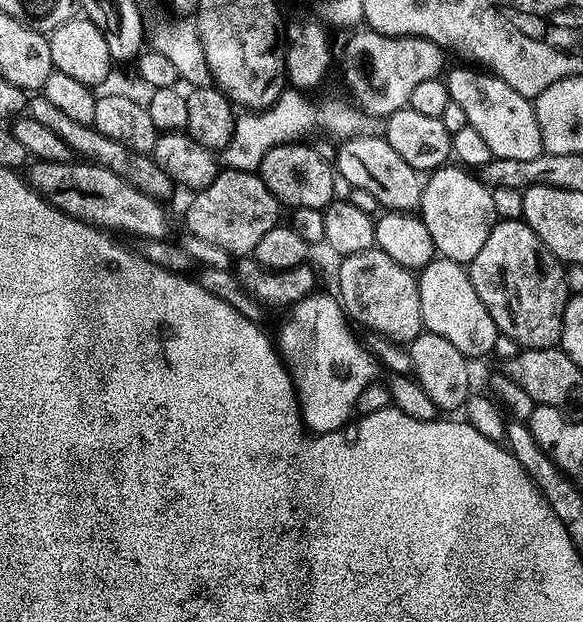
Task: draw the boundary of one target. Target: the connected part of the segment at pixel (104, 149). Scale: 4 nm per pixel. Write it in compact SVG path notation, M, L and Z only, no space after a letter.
M41 93L35 94L29 100L28 115L29 118L48 125L48 129L52 129L54 135L59 135L70 146L70 150L75 156L94 163L96 166L111 170L116 177L122 178L128 185L139 190L140 193L146 194L152 199L166 201L166 198L173 191L176 191L174 180L168 177L168 173L164 173L162 166L150 155L141 155L124 145L120 145L118 141L112 141L108 137L104 137L104 133L100 133L93 126L80 125L76 121L72 121L70 117L60 113L60 109L56 109Z

